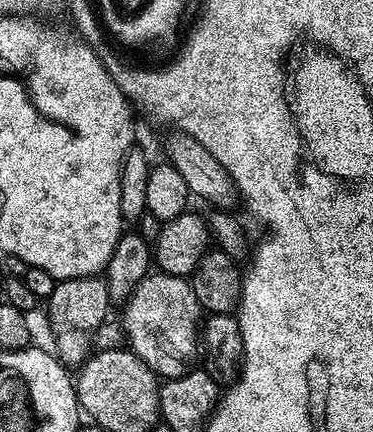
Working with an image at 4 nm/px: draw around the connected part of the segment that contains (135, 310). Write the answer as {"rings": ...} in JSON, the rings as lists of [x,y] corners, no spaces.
{"rings":[[[162,271],[148,272],[147,278],[127,298],[125,308],[121,322],[131,352],[136,353],[160,379],[180,377],[188,372],[187,361],[194,357],[196,360],[201,349],[201,308],[190,280]]]}

